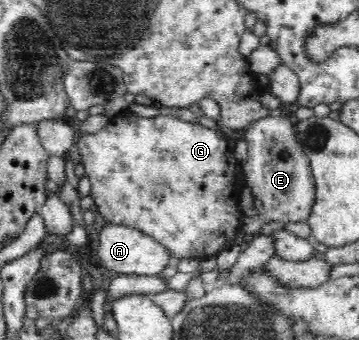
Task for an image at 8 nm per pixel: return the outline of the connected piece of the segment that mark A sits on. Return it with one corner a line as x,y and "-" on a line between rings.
106,224
99,229
99,243
97,243
97,259
100,268
116,275
133,274
134,276
155,275
160,276
167,267
171,256
167,250
154,241
153,238
121,224

